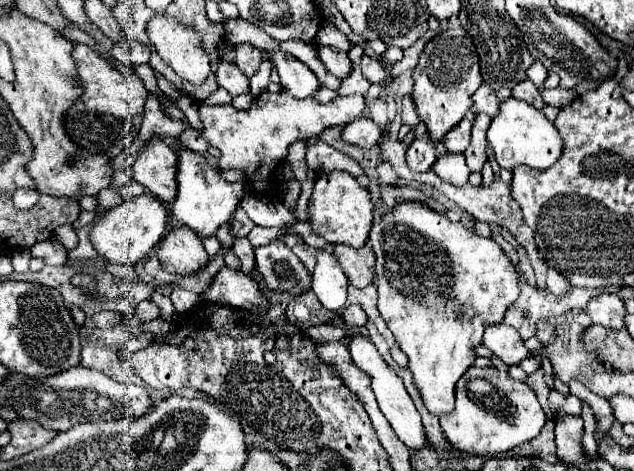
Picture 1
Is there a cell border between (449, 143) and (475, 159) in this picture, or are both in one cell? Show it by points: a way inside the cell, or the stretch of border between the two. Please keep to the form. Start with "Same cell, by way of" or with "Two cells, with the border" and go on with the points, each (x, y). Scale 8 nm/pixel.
Two cells, with the border (464, 153), (466, 151), (466, 148), (469, 146), (471, 140), (471, 127), (473, 124), (474, 114)

